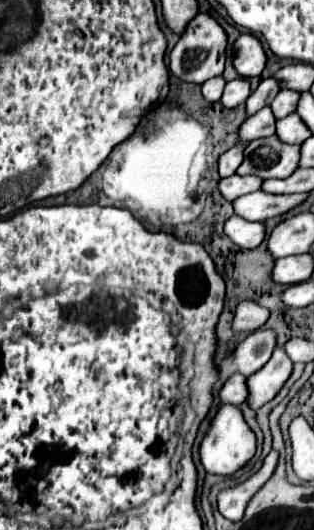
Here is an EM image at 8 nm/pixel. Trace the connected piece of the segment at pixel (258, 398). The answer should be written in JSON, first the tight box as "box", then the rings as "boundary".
{"box":[247,347,293,409],"boundary":[[[277,347],[273,351],[273,357],[259,369],[255,375],[247,377],[247,387],[249,387],[249,405],[253,409],[263,407],[269,403],[285,385],[285,381],[291,377],[293,365],[291,359],[287,359],[287,353]]]}

